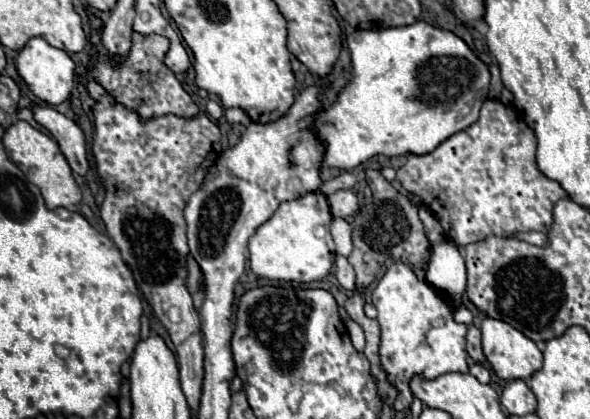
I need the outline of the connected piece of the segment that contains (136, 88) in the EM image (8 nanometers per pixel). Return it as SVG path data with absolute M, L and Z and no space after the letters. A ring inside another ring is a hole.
M92 31L92 43L96 43L98 53L96 53L96 67L94 67L94 77L98 79L98 83L124 107L136 109L140 113L142 119L154 117L154 115L166 115L166 113L174 113L180 117L194 117L198 113L196 103L190 99L190 95L184 91L184 87L180 85L180 81L174 77L174 73L162 63L164 53L168 51L168 39L160 37L160 35L152 35L152 37L142 37L138 33L132 35L132 49L128 59L124 61L124 65L114 67L112 57L108 57L108 53L102 49L100 45L100 37L98 33Z

